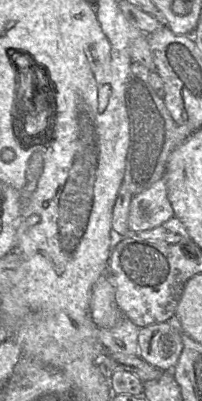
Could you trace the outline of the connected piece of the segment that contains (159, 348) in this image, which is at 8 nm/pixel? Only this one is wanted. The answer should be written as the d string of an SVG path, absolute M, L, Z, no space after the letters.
M167 322L139 330L139 357L161 371L172 372L184 348L180 334Z

